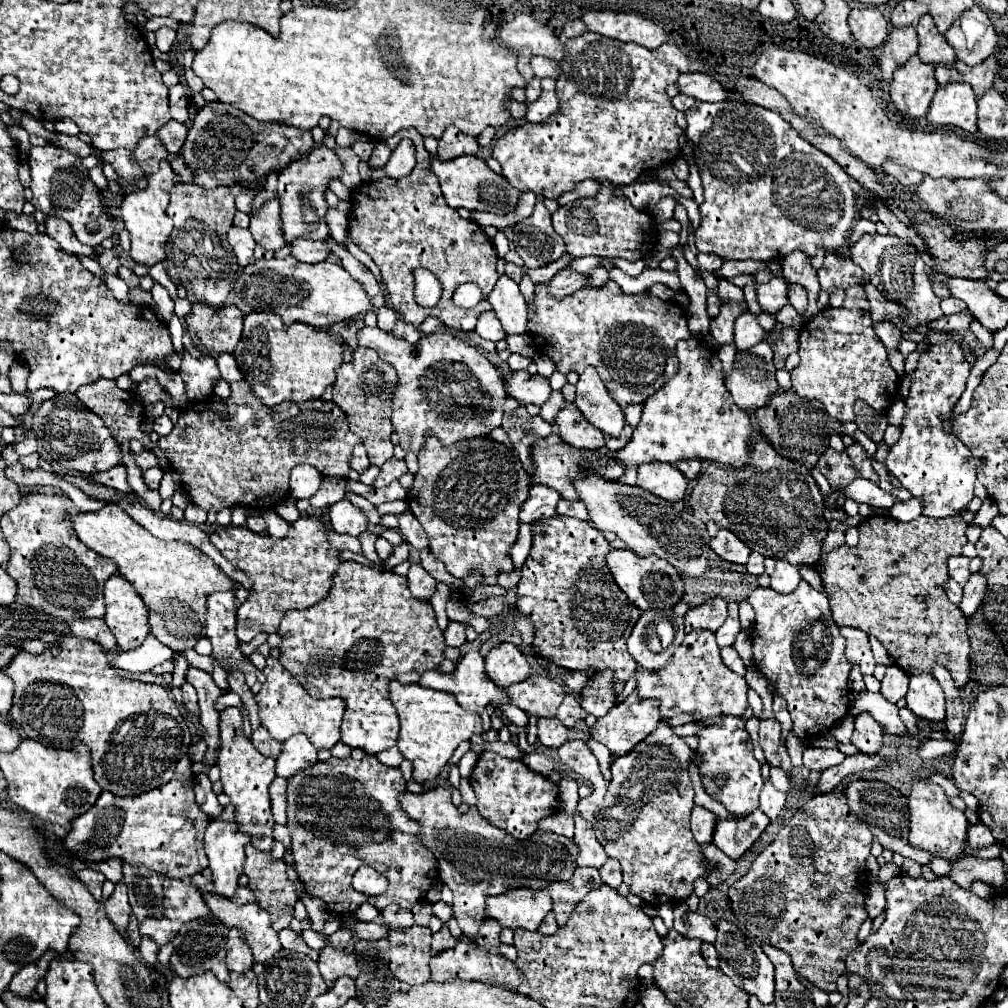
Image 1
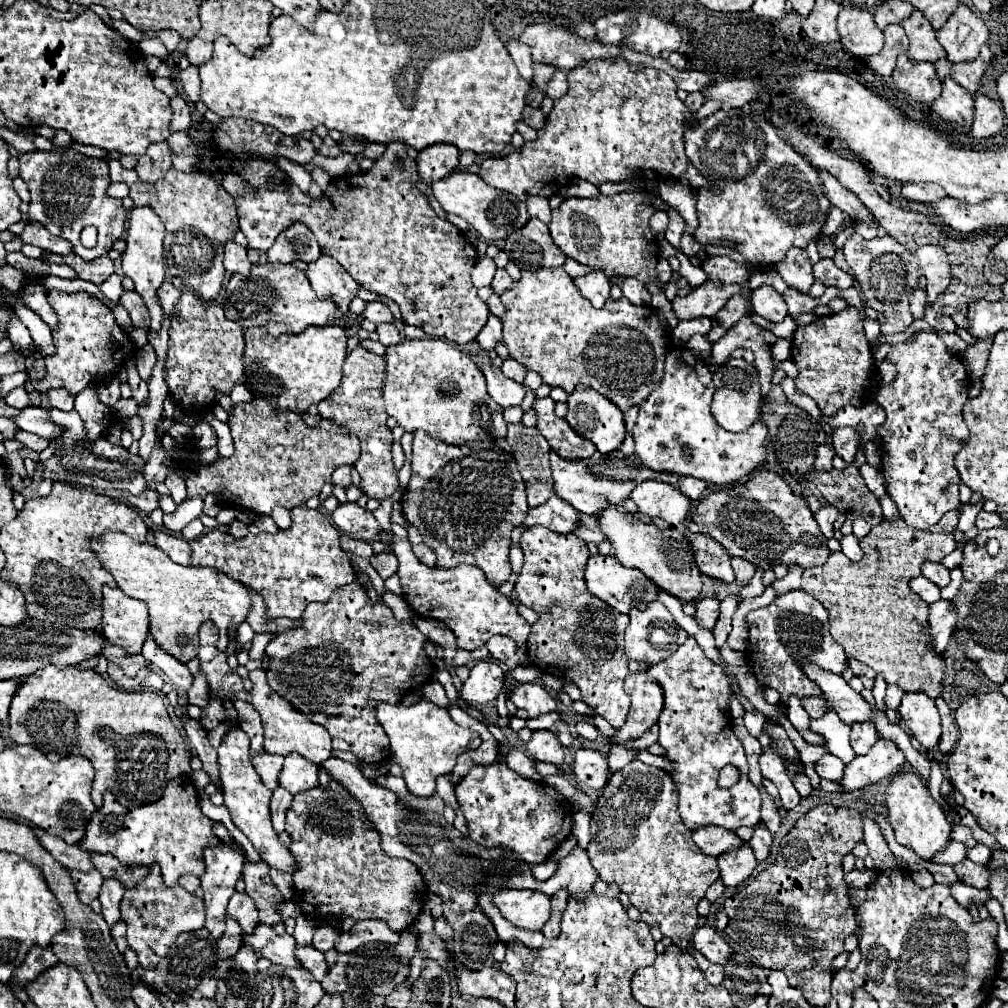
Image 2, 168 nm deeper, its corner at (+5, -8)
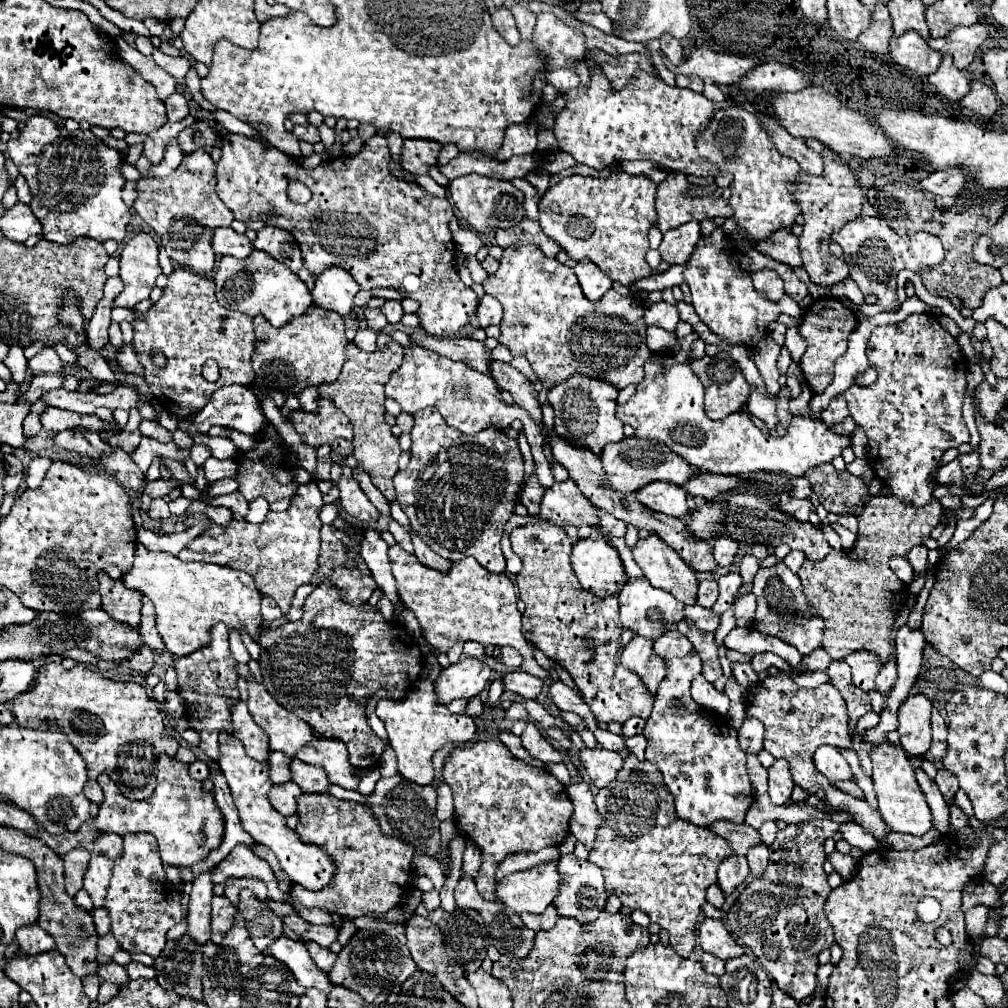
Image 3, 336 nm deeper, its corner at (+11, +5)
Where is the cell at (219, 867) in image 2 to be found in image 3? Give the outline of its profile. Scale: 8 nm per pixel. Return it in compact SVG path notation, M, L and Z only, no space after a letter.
M211 871L201 873L189 895L189 909L187 909L187 935L193 937L199 945L205 945L211 937L211 897L213 897L213 883Z

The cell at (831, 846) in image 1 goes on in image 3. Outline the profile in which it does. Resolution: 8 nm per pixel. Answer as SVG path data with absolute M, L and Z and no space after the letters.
M813 819L799 827L787 825L785 829L781 829L777 833L777 839L769 847L771 859L769 859L769 865L767 865L763 877L753 879L741 891L739 899L735 901L735 905L729 909L729 913L723 919L727 931L753 953L753 957L761 963L761 967L765 971L771 973L777 987L781 991L789 993L789 997L793 997L799 1003L805 997L813 995L815 971L819 967L817 955L823 949L829 949L833 945L833 929L827 923L827 917L823 913L825 899L831 893L831 887L827 883L827 873L823 871L823 861L827 859L825 851L823 851L823 843L825 843L825 839L833 837L837 833L837 829L839 829L837 823L831 819L821 819L821 821Z

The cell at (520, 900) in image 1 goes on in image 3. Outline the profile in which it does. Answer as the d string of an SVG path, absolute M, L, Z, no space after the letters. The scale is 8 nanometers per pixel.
M557 861L505 875L497 885L497 901L515 913L543 913L559 893Z

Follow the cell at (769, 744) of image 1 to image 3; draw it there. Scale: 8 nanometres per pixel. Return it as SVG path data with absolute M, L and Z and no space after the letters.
M777 759L775 765L769 769L769 797L773 805L785 805L793 791L793 777L789 771L787 761Z

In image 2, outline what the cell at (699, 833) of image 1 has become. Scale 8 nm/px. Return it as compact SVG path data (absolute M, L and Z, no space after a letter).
M701 826L699 830L693 830L693 840L707 856L719 856L741 846L741 838L735 836L735 832L723 830L719 826Z

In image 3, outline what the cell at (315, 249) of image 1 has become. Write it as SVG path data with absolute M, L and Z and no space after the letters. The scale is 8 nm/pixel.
M329 267L315 277L315 289L311 291L311 295L315 305L339 315L347 315L355 309L353 297L359 293L359 289L361 287L349 273L345 273L345 269Z

